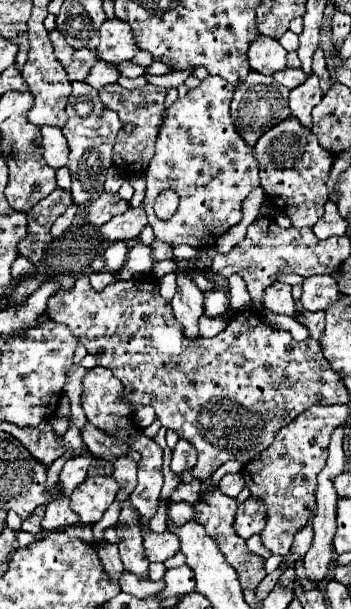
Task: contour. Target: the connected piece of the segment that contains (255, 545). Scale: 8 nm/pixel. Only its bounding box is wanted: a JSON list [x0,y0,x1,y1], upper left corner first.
[248,535,272,559]

